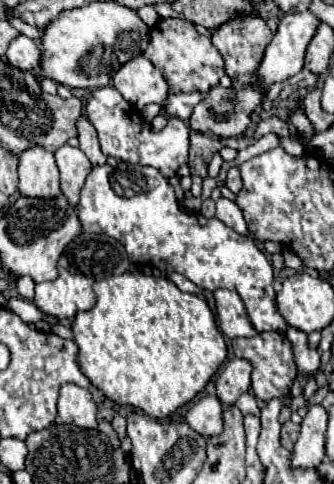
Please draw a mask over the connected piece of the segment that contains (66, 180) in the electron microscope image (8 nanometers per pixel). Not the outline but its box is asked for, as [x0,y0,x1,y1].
[56,145,92,207]

